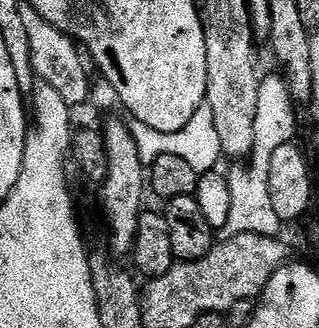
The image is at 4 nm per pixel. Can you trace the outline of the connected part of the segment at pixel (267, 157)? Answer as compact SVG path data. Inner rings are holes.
M264 78L259 85L259 104L257 105L257 125L255 126L255 149L250 160L251 172L247 179L232 186L233 205L229 213L229 224L244 235L278 236L280 219L273 213L273 201L269 201L269 161L273 161L273 152L281 145L292 142L295 136L295 119L291 113L293 100L282 78Z

